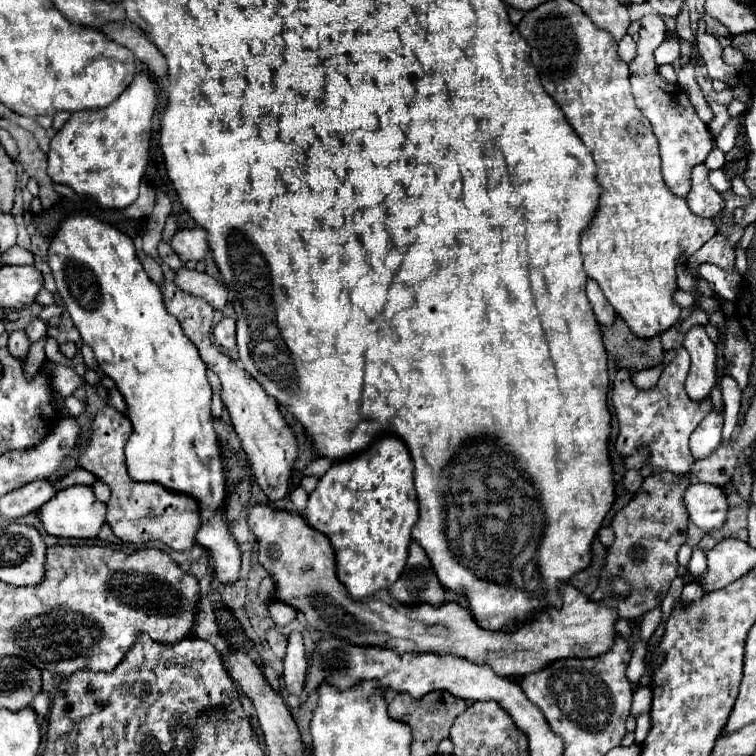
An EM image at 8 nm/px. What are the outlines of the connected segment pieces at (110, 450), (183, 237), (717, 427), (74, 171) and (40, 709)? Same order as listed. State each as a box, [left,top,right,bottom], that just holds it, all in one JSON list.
[[79,406,203,552],[171,226,209,262],[691,412,723,460],[49,70,157,208],[31,692,49,718]]

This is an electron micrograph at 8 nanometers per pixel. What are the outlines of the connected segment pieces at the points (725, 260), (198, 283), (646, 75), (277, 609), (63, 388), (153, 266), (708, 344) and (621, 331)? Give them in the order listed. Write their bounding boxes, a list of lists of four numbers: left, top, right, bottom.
[[689,234,735,274],[177,266,229,310],[631,58,713,196],[269,600,297,628],[51,366,83,398],[137,252,163,286],[683,326,715,400],[601,316,663,378]]

